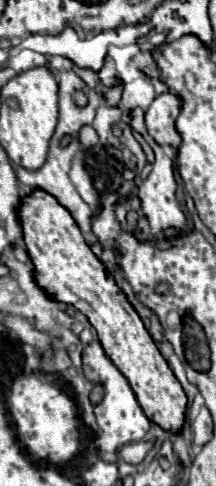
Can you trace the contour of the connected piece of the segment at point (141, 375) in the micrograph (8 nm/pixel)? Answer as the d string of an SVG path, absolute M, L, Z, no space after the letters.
M39 188L21 200L17 214L39 288L43 288L53 300L75 306L87 316L97 330L105 354L129 380L147 418L159 424L163 430L179 432L185 422L187 396L157 350L151 334L145 330L141 318L115 284L113 274L83 240L71 214L51 194Z

